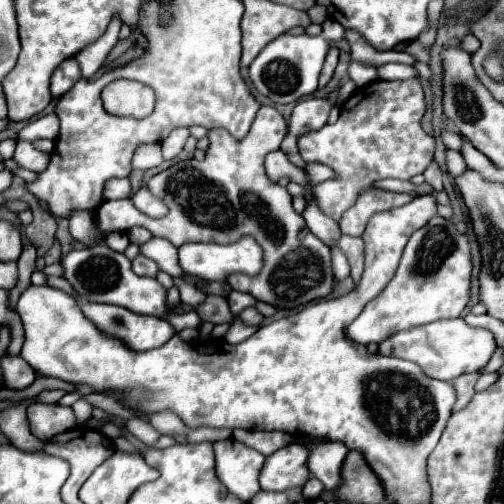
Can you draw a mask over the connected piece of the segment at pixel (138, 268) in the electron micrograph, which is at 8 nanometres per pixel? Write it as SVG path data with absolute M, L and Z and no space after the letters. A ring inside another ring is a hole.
M136 256L136 260L132 260L132 270L138 274L138 276L156 276L158 274L158 264L146 256Z

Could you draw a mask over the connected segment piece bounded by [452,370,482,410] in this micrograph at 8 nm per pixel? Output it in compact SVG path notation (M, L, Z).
M482 370L472 372L472 374L462 374L456 380L452 380L452 386L456 390L454 410L462 410L472 400L472 396L474 396L474 384L480 378L480 374L482 374Z

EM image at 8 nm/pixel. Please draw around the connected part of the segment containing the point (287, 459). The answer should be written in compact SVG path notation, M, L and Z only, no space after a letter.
M290 443L268 456L258 478L262 490L284 492L304 486L310 478L307 459L307 449L298 443Z

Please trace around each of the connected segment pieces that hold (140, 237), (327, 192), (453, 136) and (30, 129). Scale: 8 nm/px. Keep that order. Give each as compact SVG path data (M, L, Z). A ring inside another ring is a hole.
M132 228L132 230L128 232L128 238L130 238L130 242L132 242L132 244L142 246L144 242L148 242L148 240L152 238L152 234L150 234L148 230L144 230L144 228Z
M416 78L402 82L374 80L358 88L342 104L336 124L298 136L298 150L306 162L322 162L340 176L338 180L328 180L328 186L314 186L324 214L340 220L342 212L356 202L362 188L370 188L382 178L410 180L430 166L434 158L434 138L420 128L424 110L424 92Z
M442 130L440 136L442 136L442 142L446 144L446 148L460 150L460 146L462 146L462 136L460 136L460 134L456 134L456 132L448 132L448 130Z
M48 114L48 116L42 116L38 120L32 120L28 126L24 126L22 132L20 132L20 136L22 136L22 140L30 140L30 142L36 140L36 138L56 140L58 128L60 128L58 116L56 114Z

